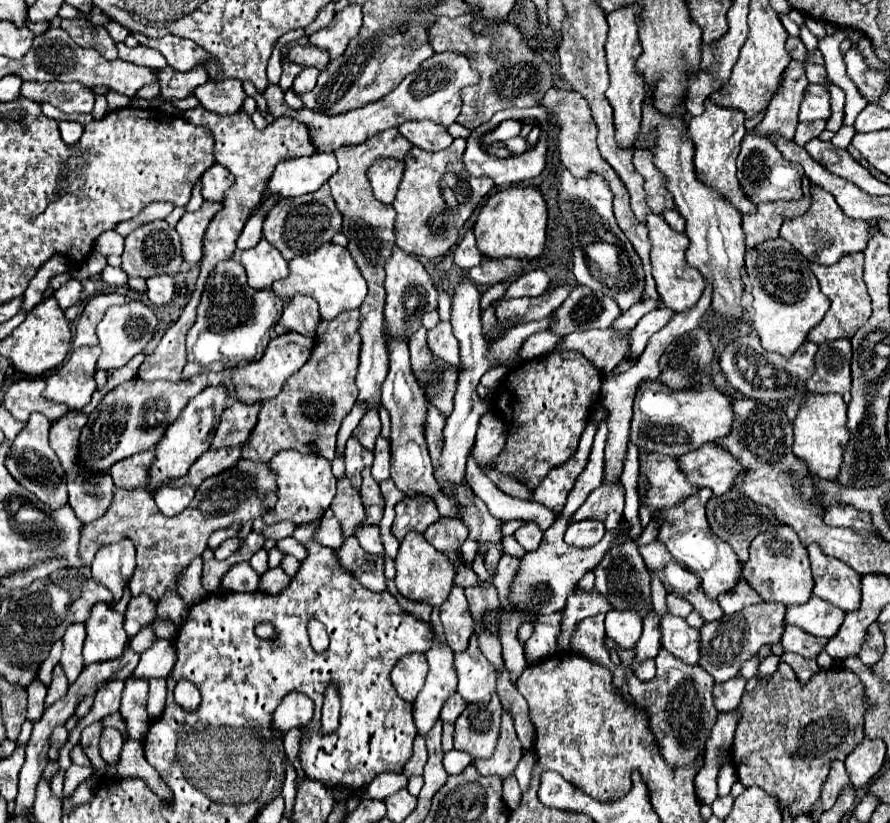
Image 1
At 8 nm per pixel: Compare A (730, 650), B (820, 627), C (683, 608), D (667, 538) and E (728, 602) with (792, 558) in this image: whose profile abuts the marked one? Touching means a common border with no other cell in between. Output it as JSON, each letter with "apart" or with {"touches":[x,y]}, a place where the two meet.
{"A":{"touches":[775,602]},"B":{"touches":[799,603]},"C":"apart","D":{"touches":[741,570]},"E":{"touches":[752,588]}}

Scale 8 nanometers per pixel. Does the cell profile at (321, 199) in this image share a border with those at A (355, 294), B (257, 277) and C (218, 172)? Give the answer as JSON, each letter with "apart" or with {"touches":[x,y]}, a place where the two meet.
{"A":{"touches":[309,253]},"B":{"touches":[276,249]},"C":"apart"}

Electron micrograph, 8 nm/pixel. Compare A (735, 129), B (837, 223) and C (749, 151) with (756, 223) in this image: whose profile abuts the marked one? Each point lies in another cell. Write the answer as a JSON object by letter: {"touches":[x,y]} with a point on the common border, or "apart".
{"A":{"touches":[750,214]},"B":{"touches":[801,214]},"C":{"touches":[786,199]}}

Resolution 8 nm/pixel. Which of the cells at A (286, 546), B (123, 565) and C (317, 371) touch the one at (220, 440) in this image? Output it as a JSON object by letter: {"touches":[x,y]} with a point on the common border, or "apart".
{"A":"apart","B":"apart","C":{"touches":[253,426]}}

